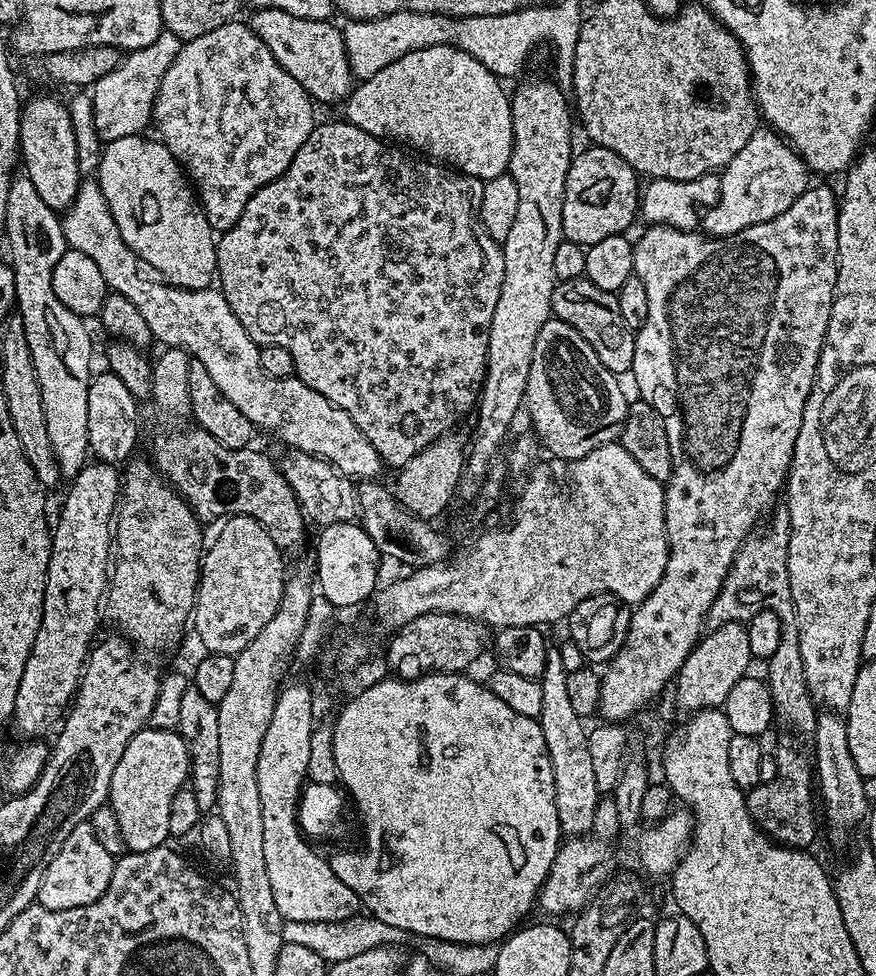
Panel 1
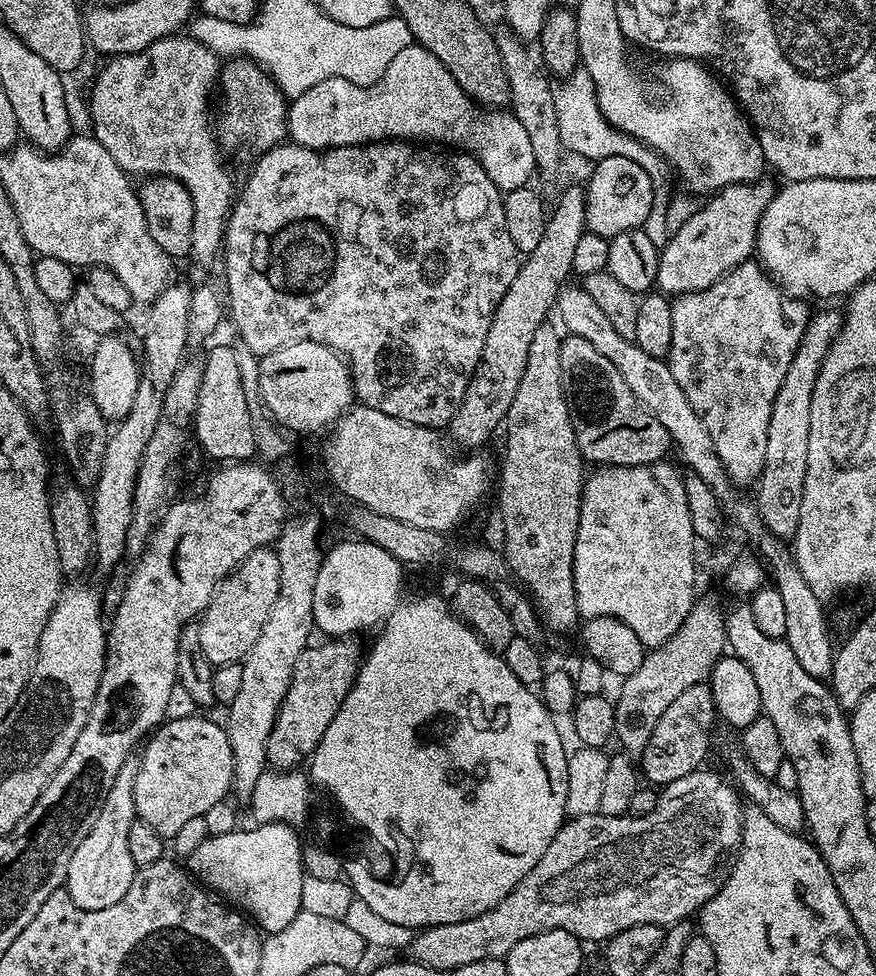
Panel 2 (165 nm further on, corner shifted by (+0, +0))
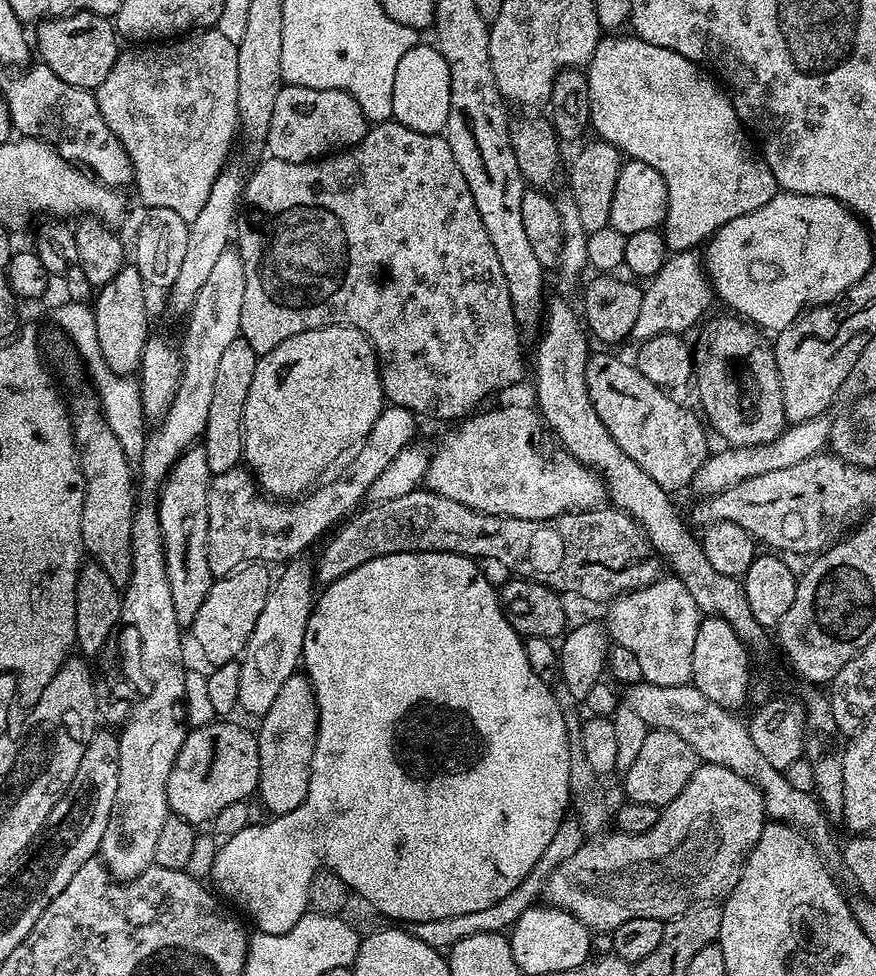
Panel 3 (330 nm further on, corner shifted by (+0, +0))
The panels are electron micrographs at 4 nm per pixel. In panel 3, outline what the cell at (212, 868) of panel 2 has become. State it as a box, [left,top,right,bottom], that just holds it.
[210,552,570,934]

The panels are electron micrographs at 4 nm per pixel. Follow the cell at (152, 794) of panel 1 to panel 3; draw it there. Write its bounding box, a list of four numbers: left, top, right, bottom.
[166,722,260,826]

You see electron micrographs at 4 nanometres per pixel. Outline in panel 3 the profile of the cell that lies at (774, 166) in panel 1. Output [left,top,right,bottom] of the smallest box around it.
[633,251,714,342]

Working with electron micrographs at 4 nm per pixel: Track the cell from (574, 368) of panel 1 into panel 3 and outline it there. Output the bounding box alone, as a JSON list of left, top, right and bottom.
[586,351,710,494]

